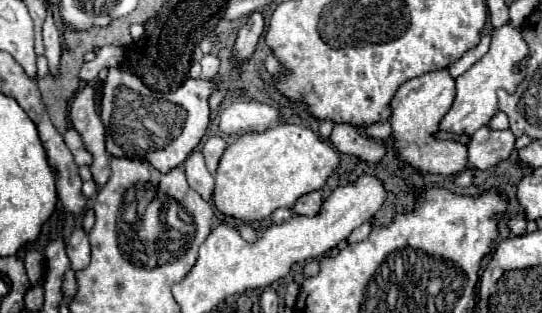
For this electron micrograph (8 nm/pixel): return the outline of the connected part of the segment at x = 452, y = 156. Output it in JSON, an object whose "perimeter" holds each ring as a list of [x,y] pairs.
{"perimeter":[[[447,69],[431,71],[421,77],[405,81],[391,99],[391,143],[399,159],[413,167],[417,173],[457,175],[467,167],[467,147],[463,143],[447,143],[435,139],[443,115],[449,111],[455,99],[455,81],[447,75]]]}

